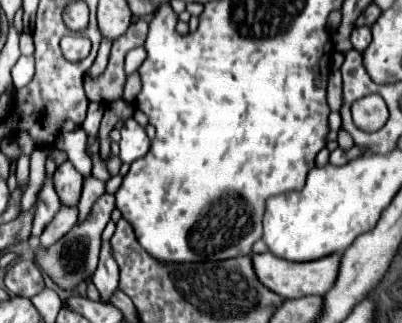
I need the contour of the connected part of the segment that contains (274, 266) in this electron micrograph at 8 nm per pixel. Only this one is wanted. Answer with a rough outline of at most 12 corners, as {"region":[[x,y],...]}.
{"region":[[251,254],[257,280],[281,298],[323,296],[339,256],[289,262]]}

